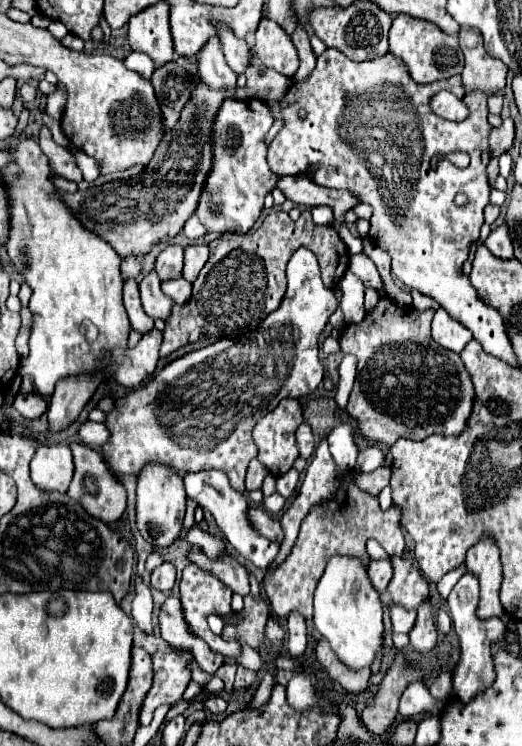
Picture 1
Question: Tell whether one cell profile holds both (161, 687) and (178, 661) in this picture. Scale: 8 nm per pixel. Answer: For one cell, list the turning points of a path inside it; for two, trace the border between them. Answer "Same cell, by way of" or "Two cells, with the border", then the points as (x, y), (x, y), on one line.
Same cell, by way of (167, 683)

